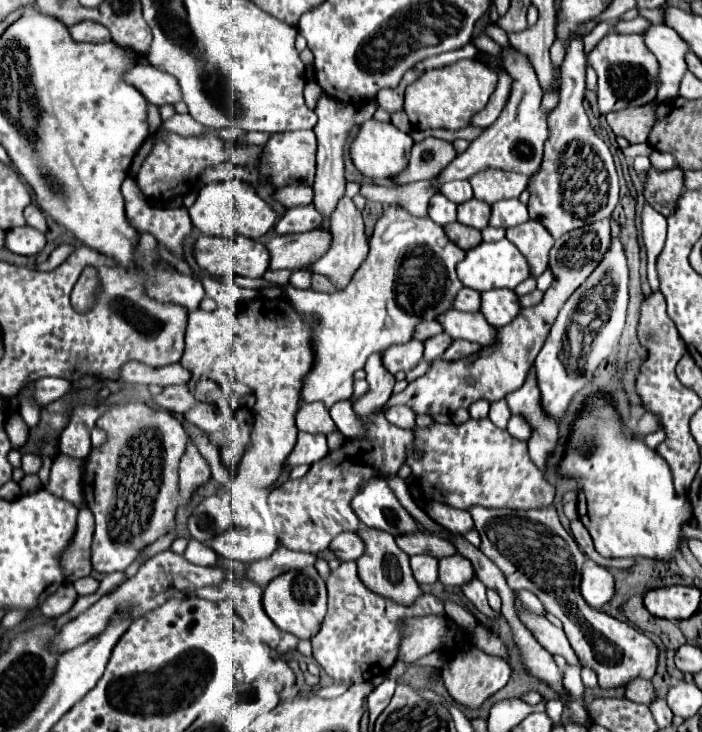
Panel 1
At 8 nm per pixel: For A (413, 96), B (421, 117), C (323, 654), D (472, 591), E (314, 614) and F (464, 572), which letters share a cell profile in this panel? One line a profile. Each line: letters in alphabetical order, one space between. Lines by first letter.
A B
C
D
E
F

